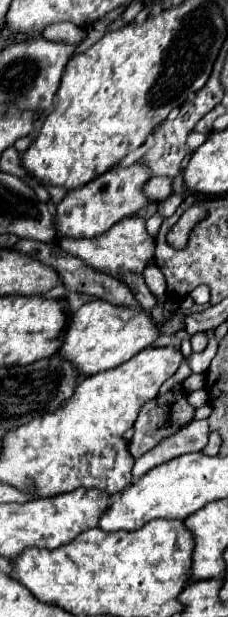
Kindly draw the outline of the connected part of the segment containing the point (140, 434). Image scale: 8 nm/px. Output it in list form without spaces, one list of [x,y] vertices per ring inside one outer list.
[[[167,392],[147,402],[135,422],[135,434],[129,442],[129,452],[139,458],[165,436],[171,436],[179,428],[191,422],[193,408],[187,404],[185,392]]]

